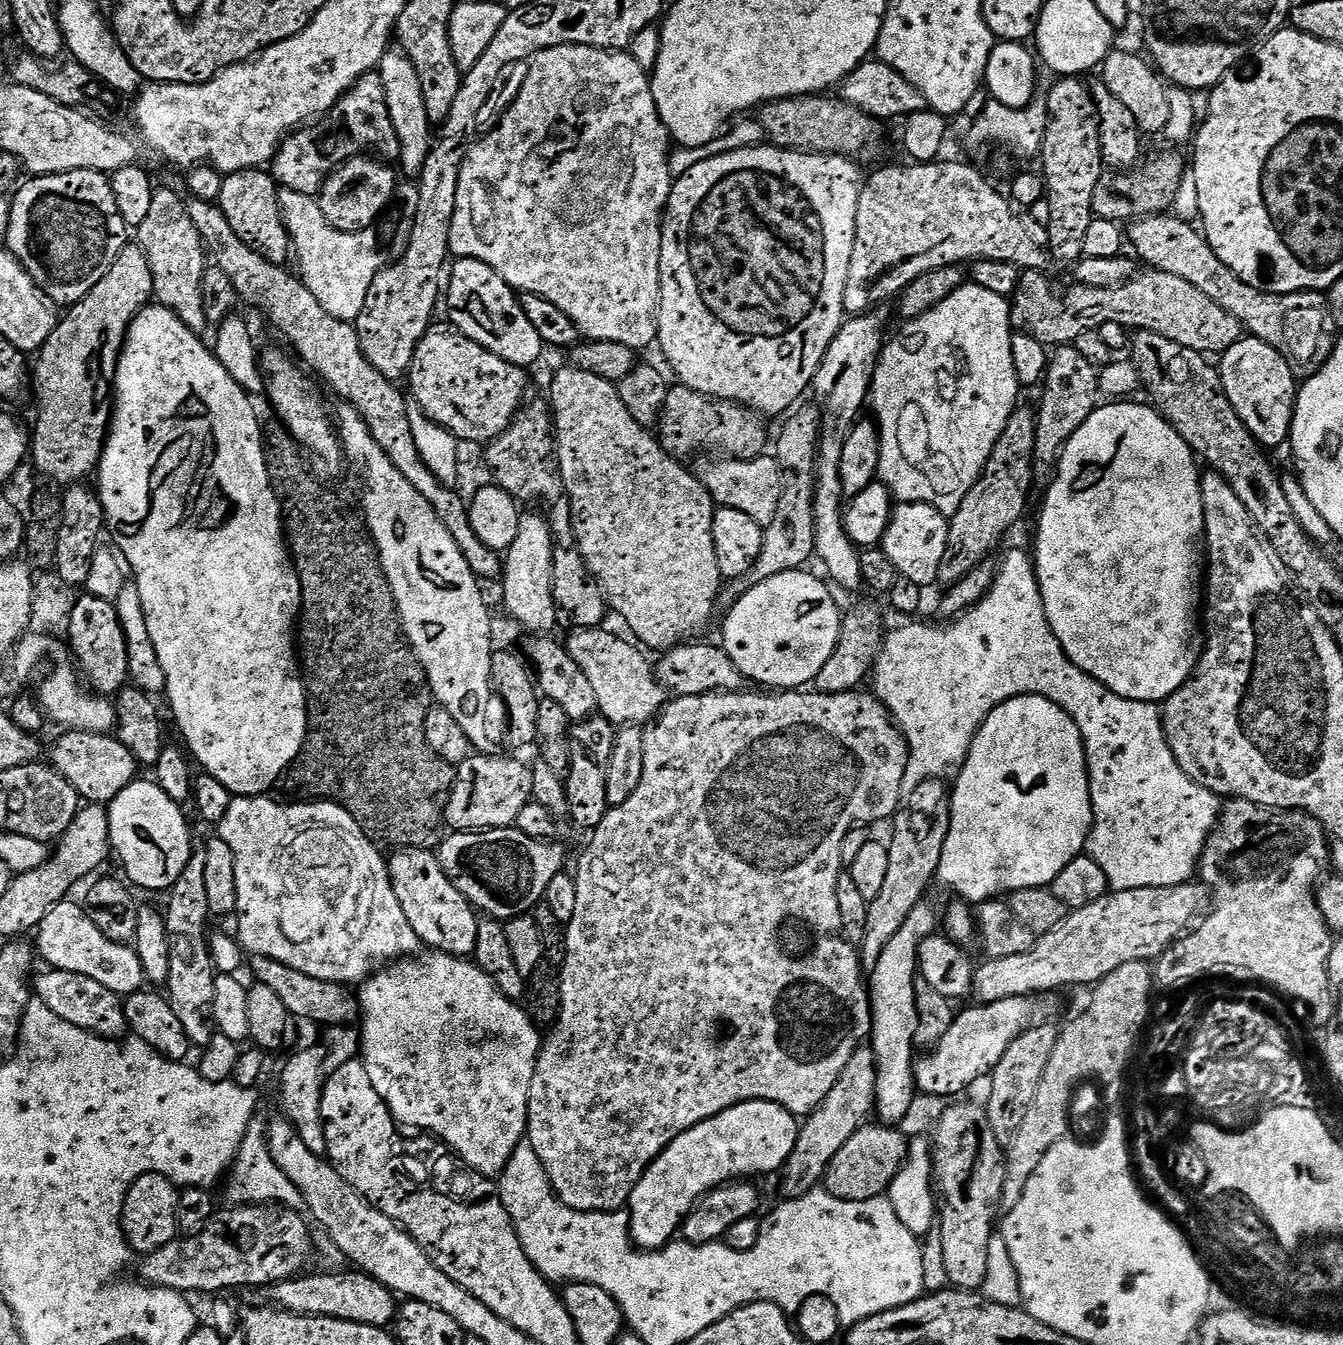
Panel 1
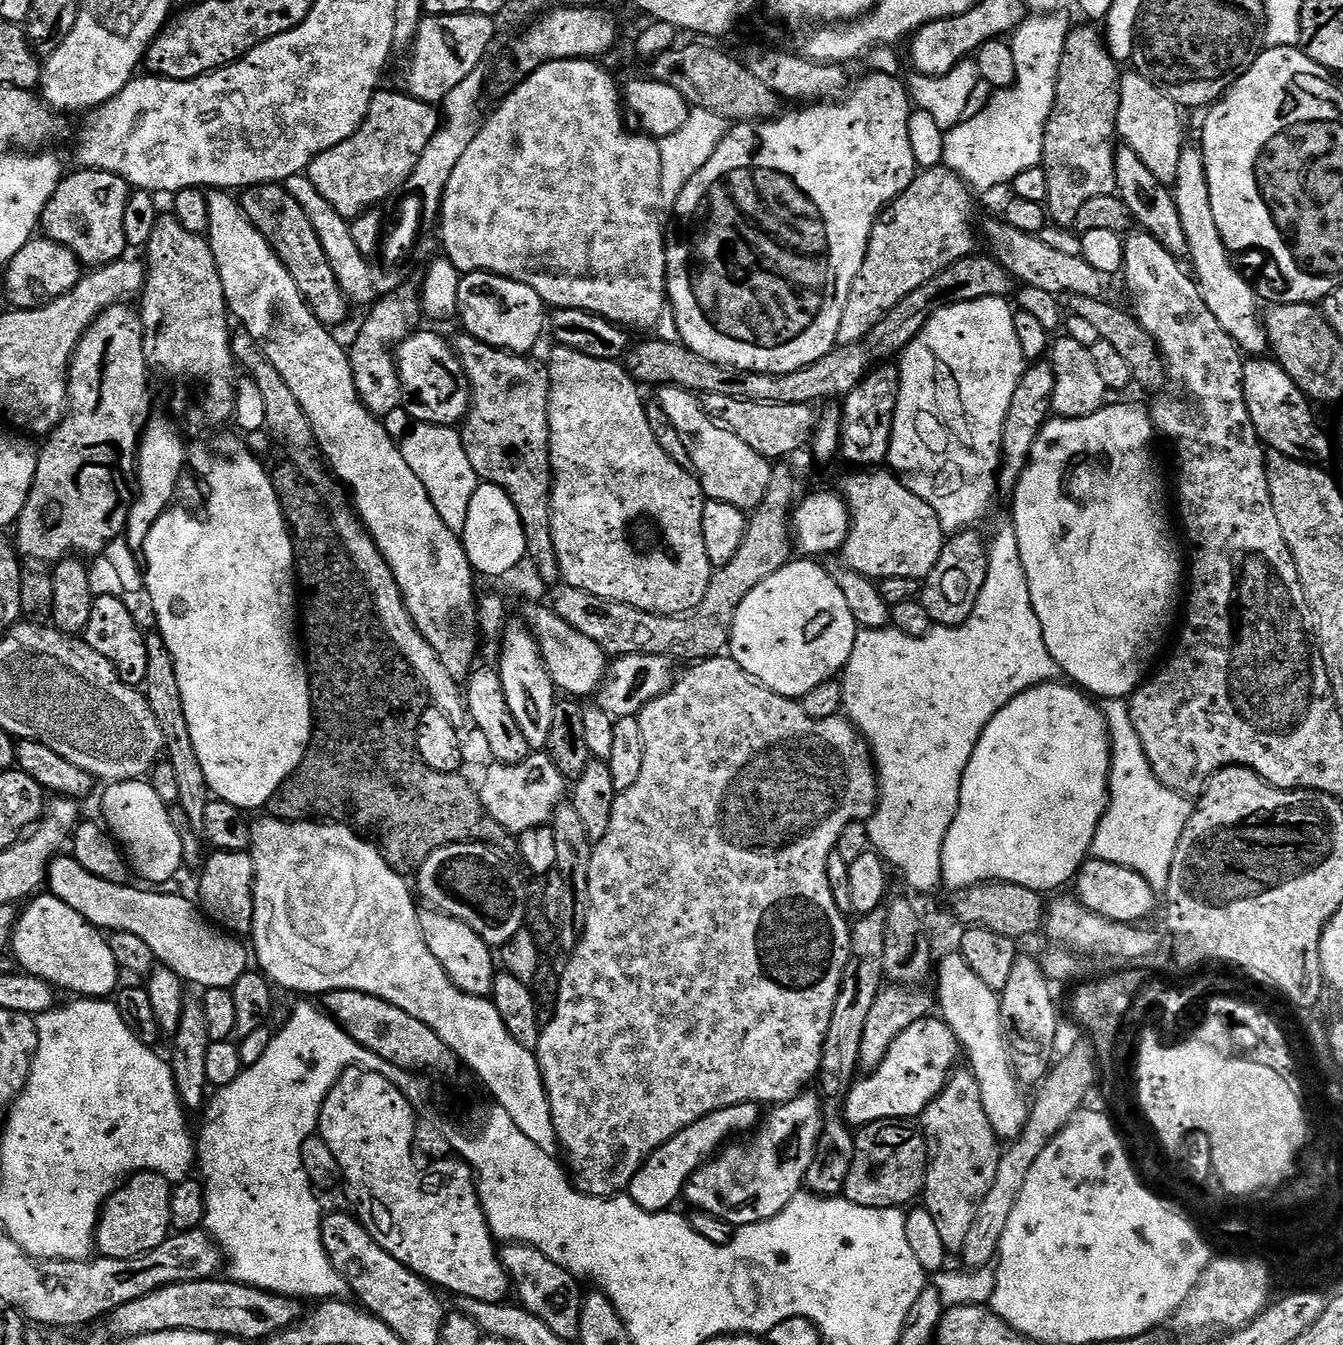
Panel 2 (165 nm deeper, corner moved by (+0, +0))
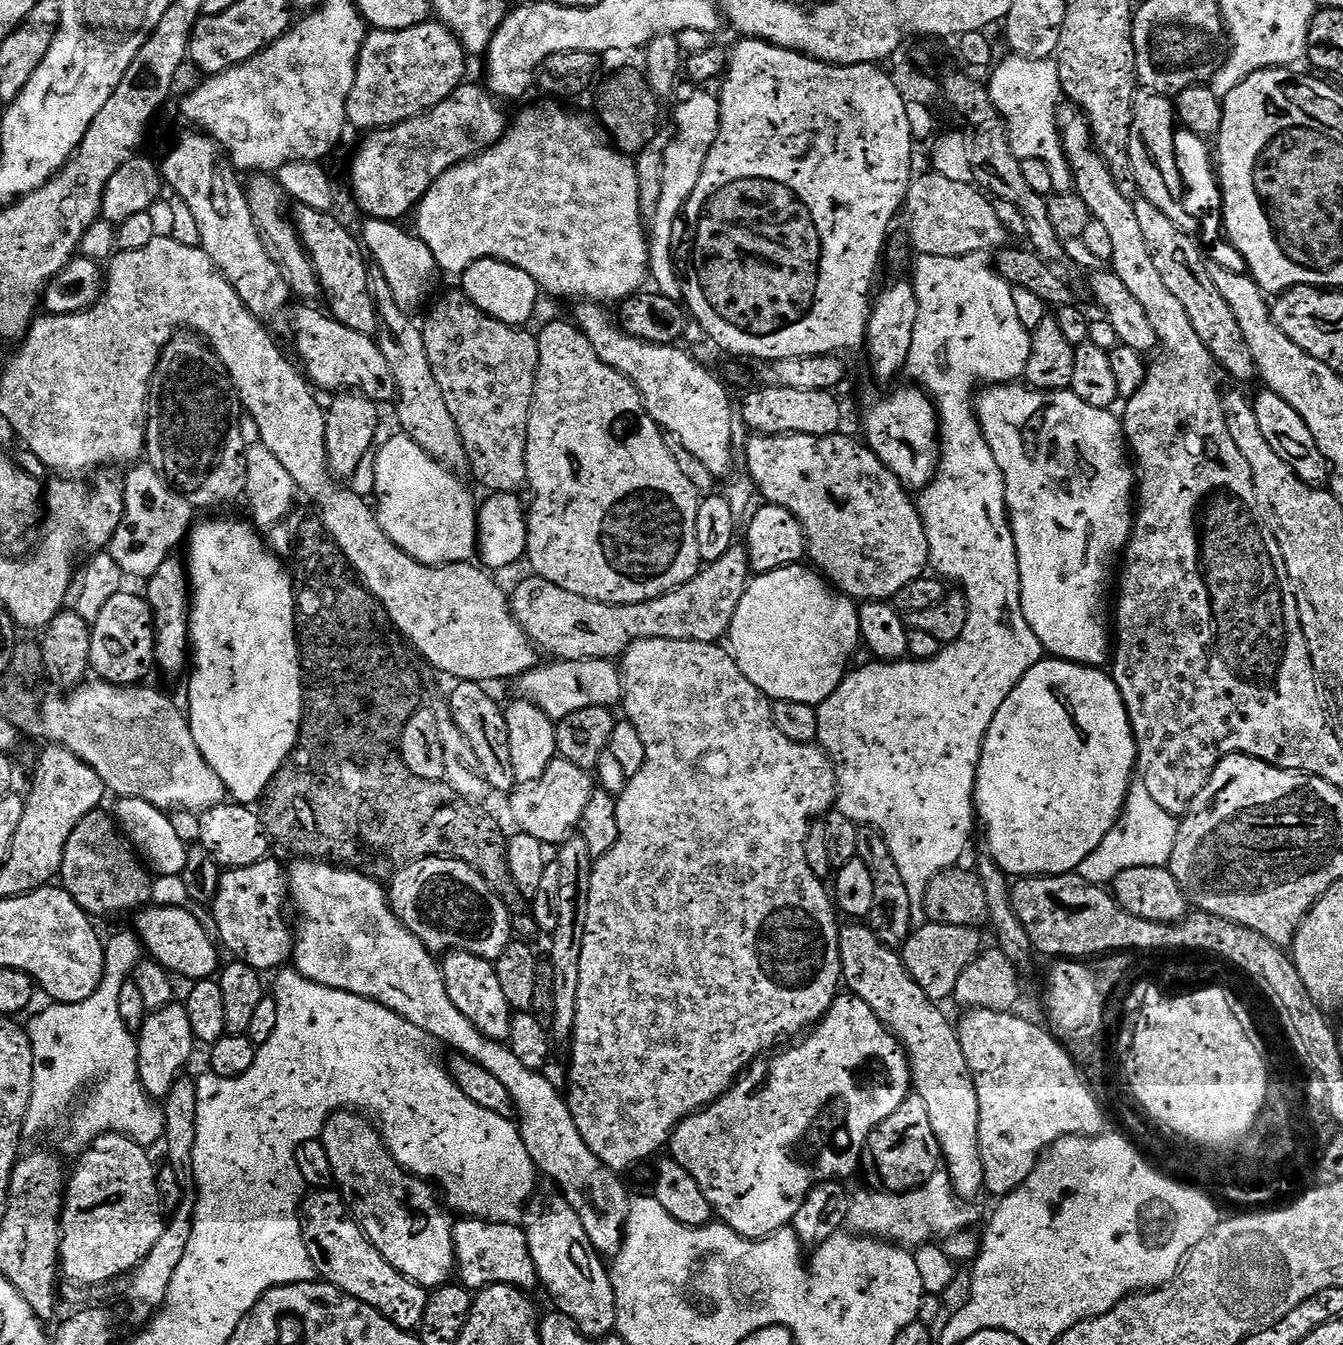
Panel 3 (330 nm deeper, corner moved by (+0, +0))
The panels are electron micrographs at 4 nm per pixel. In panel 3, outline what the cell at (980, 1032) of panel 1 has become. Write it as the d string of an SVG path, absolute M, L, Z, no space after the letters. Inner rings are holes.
M851 994L837 995L836 1001L832 1003L827 1014L820 1019L819 1024L796 1043L767 1058L757 1060L720 1099L708 1105L707 1108L701 1108L691 1116L684 1117L673 1132L670 1141L671 1159L686 1166L690 1174L694 1174L694 1182L702 1186L702 1194L706 1194L706 1202L710 1202L719 1223L727 1224L737 1234L745 1236L747 1240L764 1240L767 1236L772 1236L775 1232L781 1232L789 1227L794 1214L798 1214L802 1202L806 1202L810 1190L814 1190L816 1184L844 1182L849 1179L847 1176L854 1175L860 1168L860 1156L862 1160L862 1153L865 1151L870 1134L886 1118L890 1118L890 1114L894 1114L894 1110L898 1110L898 1106L902 1106L904 1099L913 1091L912 1067L908 1064L908 1055L904 1052L903 1044L878 1019L874 1010L870 1010L870 1006L862 1002L862 998Z

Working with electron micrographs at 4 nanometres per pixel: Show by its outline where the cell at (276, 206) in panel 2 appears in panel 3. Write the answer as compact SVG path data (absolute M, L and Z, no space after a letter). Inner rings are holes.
M296 204L290 215L318 274L322 300L328 303L327 311L335 320L342 322L342 326L350 326L350 330L358 330L358 334L375 337L380 319L370 290L370 260L357 233L355 236L342 221L335 220L332 212L314 210L314 206Z

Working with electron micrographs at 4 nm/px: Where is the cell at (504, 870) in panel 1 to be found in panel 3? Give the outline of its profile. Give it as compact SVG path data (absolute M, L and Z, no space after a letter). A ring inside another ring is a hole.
M443 856L414 860L407 868L401 868L392 877L387 893L394 914L406 926L406 930L410 930L410 934L414 934L433 954L444 954L449 950L469 952L483 960L495 962L502 954L502 950L506 950L506 946L513 943L512 916L500 897L503 895L489 886L486 878L478 874L478 870L463 864L460 860L450 860Z

